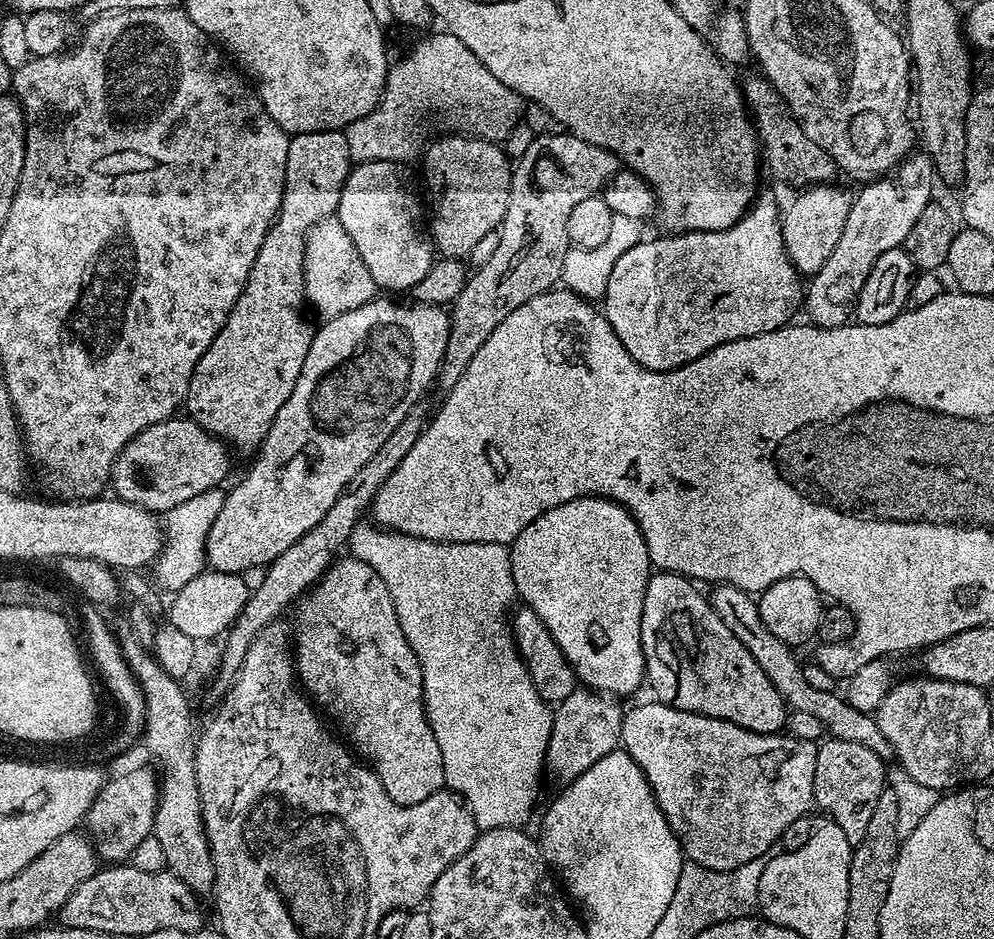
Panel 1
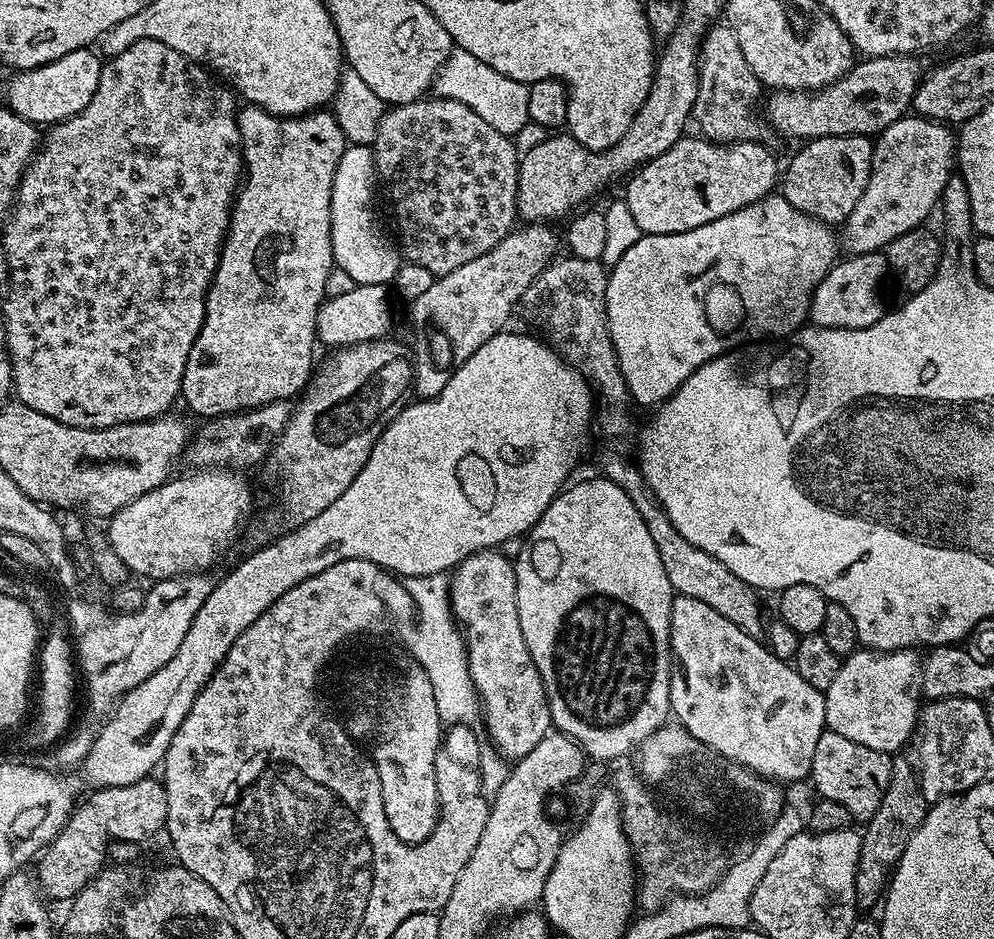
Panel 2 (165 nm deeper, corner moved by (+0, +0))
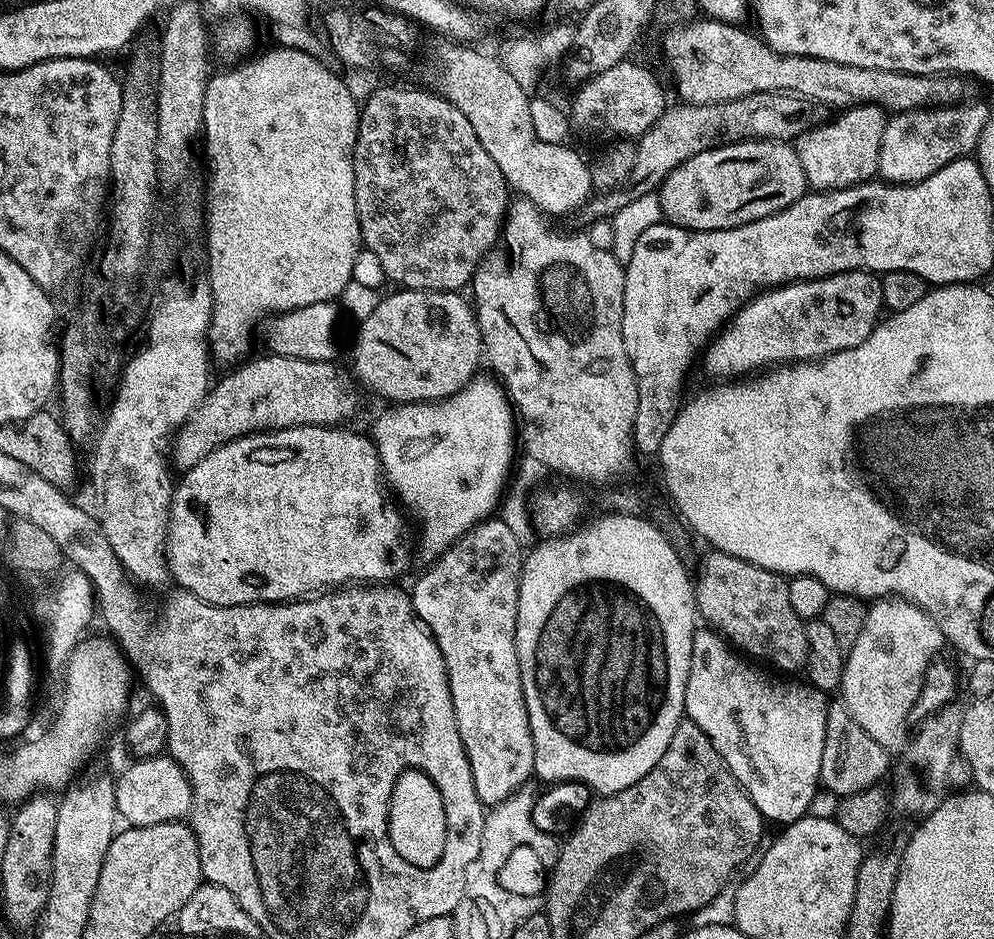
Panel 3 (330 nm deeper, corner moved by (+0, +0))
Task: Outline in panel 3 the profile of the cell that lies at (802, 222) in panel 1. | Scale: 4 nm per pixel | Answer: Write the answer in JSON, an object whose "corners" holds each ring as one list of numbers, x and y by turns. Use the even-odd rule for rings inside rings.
{"corners":[[857,104,833,116,836,116,833,120,825,119,816,127,806,129,794,141,798,162,802,162,809,189,817,192,852,188,873,179,877,175,882,134,889,122,884,109,877,104]]}

